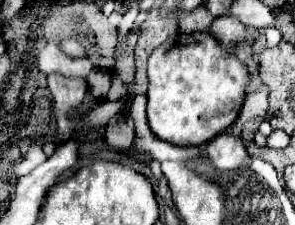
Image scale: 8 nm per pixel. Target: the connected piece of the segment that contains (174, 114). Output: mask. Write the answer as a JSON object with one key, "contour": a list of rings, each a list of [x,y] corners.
{"contour":[[[207,32],[171,36],[151,54],[147,74],[149,126],[155,136],[177,146],[203,144],[235,122],[249,84],[249,72],[235,58],[233,48],[221,46]]]}

